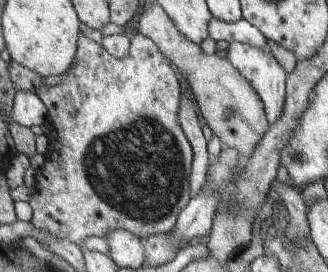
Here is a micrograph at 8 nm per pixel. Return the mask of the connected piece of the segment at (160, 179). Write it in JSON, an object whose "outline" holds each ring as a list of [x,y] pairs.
{"outline":[[[138,32],[132,37],[130,52],[127,57],[116,58],[103,44],[95,43],[93,39],[82,35],[79,40],[77,62],[70,69],[66,78],[56,86],[42,86],[38,91],[38,96],[48,107],[48,119],[51,119],[53,129],[49,133],[48,153],[59,153],[59,171],[50,171],[45,174],[46,181],[39,181],[37,188],[33,188],[32,198],[29,204],[33,209],[31,221],[39,230],[48,230],[51,234],[56,234],[61,238],[68,239],[83,246],[86,238],[97,236],[108,238],[116,230],[127,230],[137,237],[148,238],[149,236],[168,234],[176,226],[180,213],[187,207],[191,199],[191,171],[195,159],[192,143],[185,135],[181,120],[181,102],[183,92],[181,91],[181,81],[177,77],[177,70],[171,67],[168,57],[159,49],[153,38]]]}

